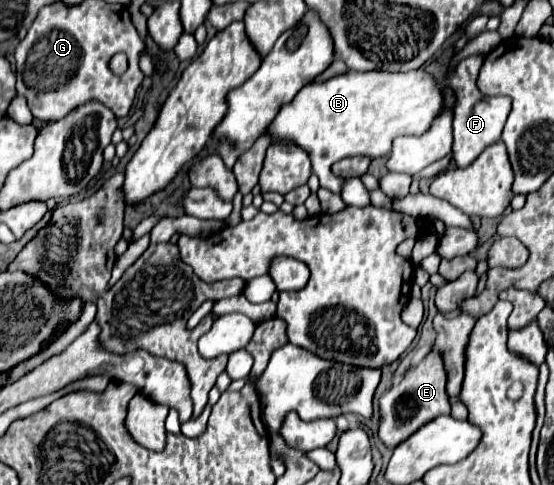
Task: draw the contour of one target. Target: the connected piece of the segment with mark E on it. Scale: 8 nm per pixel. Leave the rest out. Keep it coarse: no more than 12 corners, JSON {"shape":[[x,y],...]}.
{"shape":[[429,351],[381,397],[379,439],[393,449],[449,415],[447,373]]}

